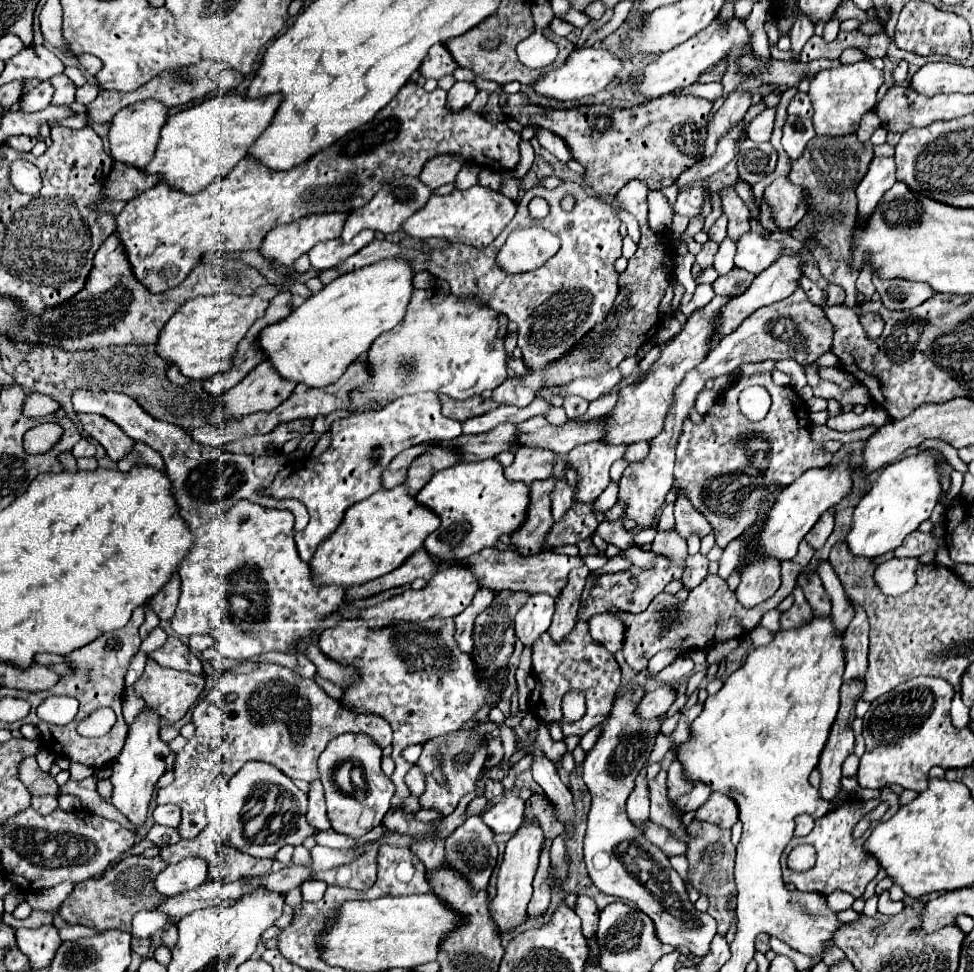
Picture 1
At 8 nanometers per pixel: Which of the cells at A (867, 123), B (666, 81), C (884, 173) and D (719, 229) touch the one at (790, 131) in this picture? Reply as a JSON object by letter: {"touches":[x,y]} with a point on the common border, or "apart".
{"A":"apart","B":"apart","C":"apart","D":"apart"}

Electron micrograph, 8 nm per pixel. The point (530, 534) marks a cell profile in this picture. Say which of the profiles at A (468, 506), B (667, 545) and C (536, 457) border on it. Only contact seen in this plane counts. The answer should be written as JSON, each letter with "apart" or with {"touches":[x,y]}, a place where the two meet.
{"A":{"touches":[525,512]},"B":"apart","C":{"touches":[540,479]}}

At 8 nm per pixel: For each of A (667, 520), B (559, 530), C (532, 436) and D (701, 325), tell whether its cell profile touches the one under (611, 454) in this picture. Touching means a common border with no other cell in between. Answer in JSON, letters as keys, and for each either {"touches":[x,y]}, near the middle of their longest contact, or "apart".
{"A":"apart","B":{"touches":[582,502]},"C":{"touches":[582,443]},"D":{"touches":[612,443]}}

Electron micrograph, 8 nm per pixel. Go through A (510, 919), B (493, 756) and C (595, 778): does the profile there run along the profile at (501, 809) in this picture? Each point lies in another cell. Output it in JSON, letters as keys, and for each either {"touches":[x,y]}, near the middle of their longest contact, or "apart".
{"A":{"touches":[520,825]},"B":"apart","C":"apart"}

